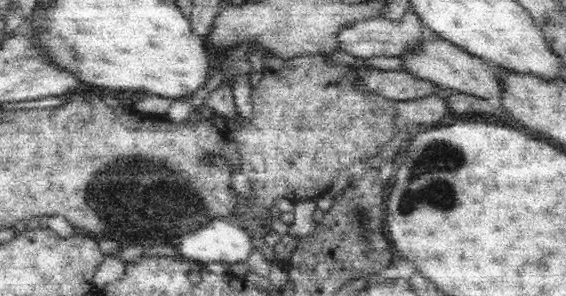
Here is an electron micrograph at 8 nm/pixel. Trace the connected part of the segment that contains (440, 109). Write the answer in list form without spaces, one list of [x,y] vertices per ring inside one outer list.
[[[437,95],[399,104],[399,114],[407,127],[423,123],[434,125],[452,113],[451,100]]]

